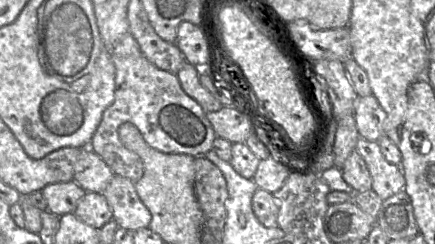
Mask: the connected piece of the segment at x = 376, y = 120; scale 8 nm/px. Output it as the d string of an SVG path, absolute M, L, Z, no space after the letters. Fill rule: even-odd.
M373 95L358 98L354 118L360 138L378 142L384 136L386 113Z

